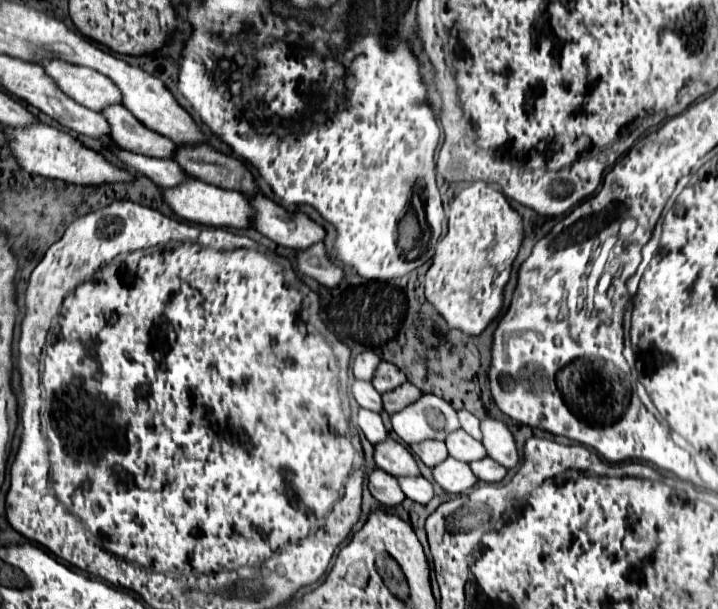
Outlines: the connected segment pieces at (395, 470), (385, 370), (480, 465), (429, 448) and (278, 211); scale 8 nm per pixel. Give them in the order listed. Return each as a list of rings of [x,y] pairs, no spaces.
[[[389,439],[381,445],[375,445],[375,463],[379,469],[387,471],[393,477],[421,475],[413,455],[409,453],[409,449],[403,447],[401,443],[393,441],[393,439]]]
[[[381,361],[381,367],[377,367],[377,373],[375,373],[371,383],[379,393],[387,393],[387,391],[397,389],[405,381],[407,381],[407,377],[399,367],[395,367],[395,365],[387,363],[387,361]]]
[[[491,457],[473,461],[471,471],[485,483],[499,483],[507,475],[507,469],[503,465],[499,465],[497,461],[493,461]]]
[[[421,441],[411,445],[411,451],[431,469],[449,457],[443,441]]]
[[[257,195],[249,201],[257,211],[253,217],[253,227],[277,245],[307,249],[325,239],[325,229],[305,213],[289,213],[285,207],[263,195]]]

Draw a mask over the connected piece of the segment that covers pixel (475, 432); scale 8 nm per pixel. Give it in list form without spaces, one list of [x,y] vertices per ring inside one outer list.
[[[459,411],[459,421],[461,421],[461,427],[471,435],[471,437],[475,437],[475,439],[481,439],[483,435],[481,435],[481,429],[479,429],[479,419],[473,415],[473,413],[469,413],[469,411]]]

